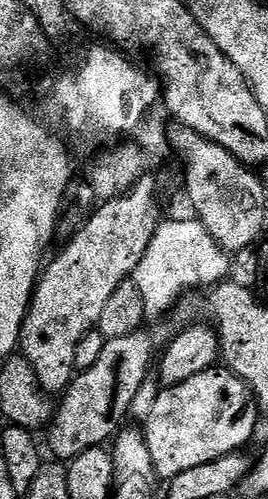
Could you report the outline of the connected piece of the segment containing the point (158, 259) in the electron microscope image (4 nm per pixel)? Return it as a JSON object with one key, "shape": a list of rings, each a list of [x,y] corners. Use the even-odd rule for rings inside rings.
{"shape":[[[164,219],[153,234],[153,242],[149,242],[149,250],[145,250],[145,258],[141,258],[141,262],[137,262],[133,283],[137,286],[137,290],[141,290],[148,321],[159,320],[166,312],[168,315],[184,296],[194,293],[196,290],[206,290],[214,285],[222,284],[230,277],[227,275],[231,272],[232,257],[223,251],[223,247],[208,234],[205,226],[199,223],[198,219],[190,219]]]}

